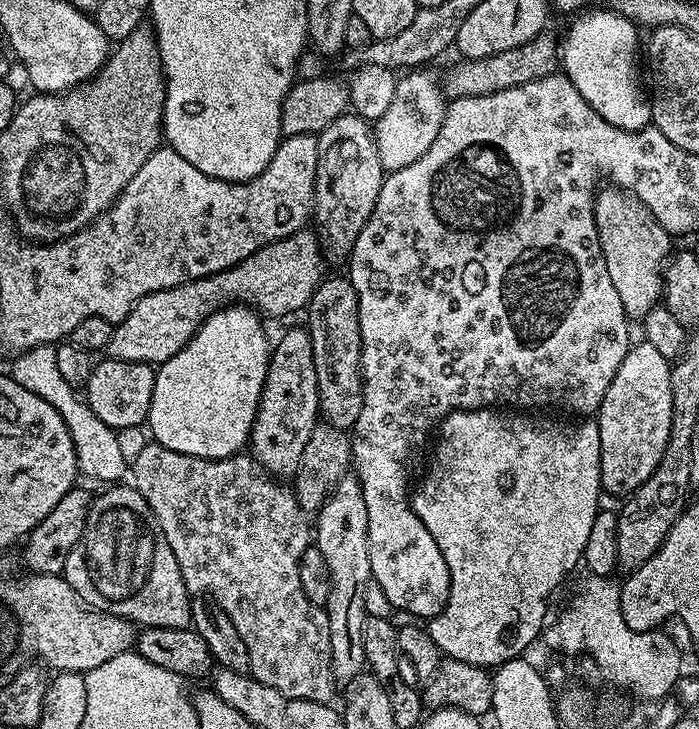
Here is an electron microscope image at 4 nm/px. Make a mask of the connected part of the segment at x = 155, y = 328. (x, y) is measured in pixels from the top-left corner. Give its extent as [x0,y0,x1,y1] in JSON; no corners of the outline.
[107,230,326,366]

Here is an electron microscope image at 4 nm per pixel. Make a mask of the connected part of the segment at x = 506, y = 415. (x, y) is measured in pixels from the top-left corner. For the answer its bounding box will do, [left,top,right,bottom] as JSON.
[411,407,602,669]

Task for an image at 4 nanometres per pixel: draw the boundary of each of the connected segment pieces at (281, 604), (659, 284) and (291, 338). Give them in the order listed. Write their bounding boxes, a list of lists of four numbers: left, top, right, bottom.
[[130,442,338,704],[594,187,673,318],[250,327,321,477]]

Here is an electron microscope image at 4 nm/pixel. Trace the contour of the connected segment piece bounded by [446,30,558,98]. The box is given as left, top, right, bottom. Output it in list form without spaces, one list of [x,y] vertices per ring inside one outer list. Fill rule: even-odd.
[[[545,30],[522,46],[514,46],[514,50],[502,50],[502,54],[494,54],[490,58],[477,60],[457,59],[452,73],[446,80],[446,92],[449,97],[485,96],[498,90],[510,90],[514,86],[522,86],[531,80],[541,80],[543,76],[551,76],[558,68],[558,40]]]

